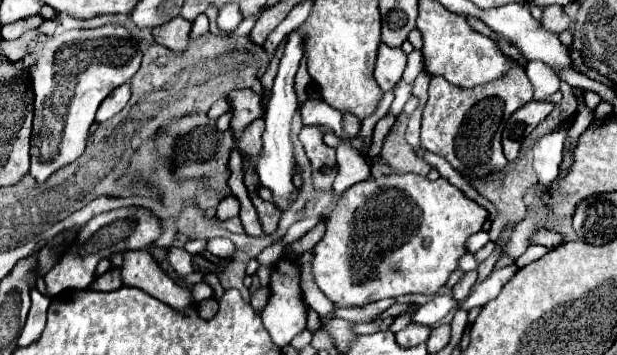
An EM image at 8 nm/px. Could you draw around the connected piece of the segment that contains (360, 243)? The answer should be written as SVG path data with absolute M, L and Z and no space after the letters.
M391 173L373 181L363 181L363 183L355 183L353 187L349 187L347 191L343 191L335 203L335 207L329 211L329 215L325 217L325 235L323 239L311 249L311 275L317 283L317 287L321 289L321 293L333 301L335 307L355 307L355 305L367 305L371 301L379 301L379 299L389 299L389 297L399 297L399 295L407 295L407 293L437 293L449 279L451 271L457 269L457 259L465 253L465 241L469 235L477 233L481 229L481 225L485 223L485 219L489 217L487 209L483 209L479 203L475 203L473 199L469 199L461 189L457 189L455 185L451 185L447 179L439 177L437 181L429 181L423 175L415 175L415 173Z

